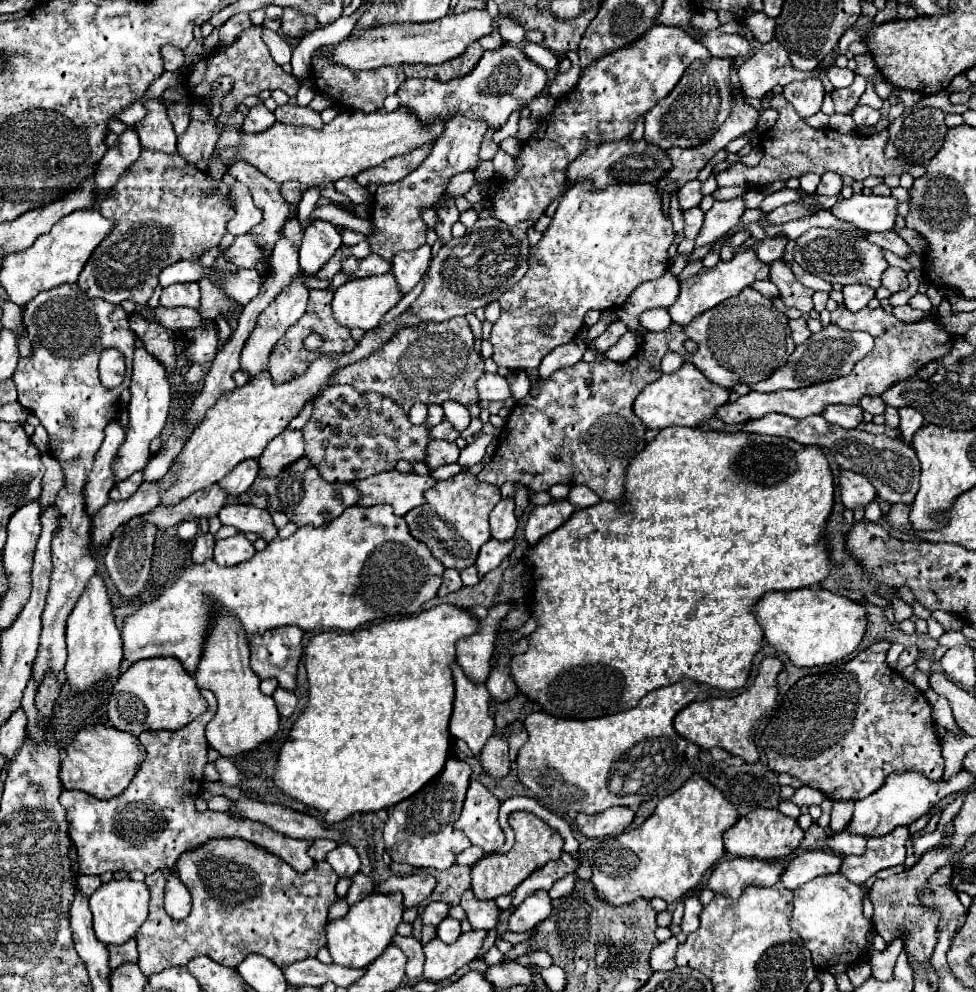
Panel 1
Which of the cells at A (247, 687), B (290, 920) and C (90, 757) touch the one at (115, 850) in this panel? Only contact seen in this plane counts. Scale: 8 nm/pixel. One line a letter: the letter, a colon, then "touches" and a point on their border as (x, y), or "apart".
A: touches (213, 715)
B: touches (197, 847)
C: touches (127, 785)

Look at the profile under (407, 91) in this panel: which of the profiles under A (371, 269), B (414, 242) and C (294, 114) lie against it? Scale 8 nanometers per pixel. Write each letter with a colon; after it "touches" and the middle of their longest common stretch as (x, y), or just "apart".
A: apart
B: touches (468, 119)
C: apart

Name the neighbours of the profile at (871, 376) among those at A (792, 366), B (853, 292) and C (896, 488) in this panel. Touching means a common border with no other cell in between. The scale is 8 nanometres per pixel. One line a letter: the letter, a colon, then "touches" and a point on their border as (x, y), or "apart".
A: touches (834, 378)
B: touches (853, 312)
C: touches (781, 414)

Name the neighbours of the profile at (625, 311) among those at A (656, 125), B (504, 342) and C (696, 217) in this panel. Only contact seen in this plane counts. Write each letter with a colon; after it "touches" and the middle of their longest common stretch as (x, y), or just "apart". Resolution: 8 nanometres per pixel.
A: apart
B: touches (639, 285)
C: apart

